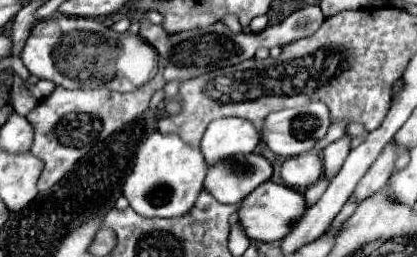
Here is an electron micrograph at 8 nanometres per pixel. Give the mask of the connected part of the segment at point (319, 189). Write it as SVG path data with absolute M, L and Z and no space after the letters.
M321 177L313 187L309 187L307 191L305 191L305 199L307 199L307 203L309 205L313 205L313 203L317 203L317 199L325 193L325 187L329 185L329 179L327 177Z

